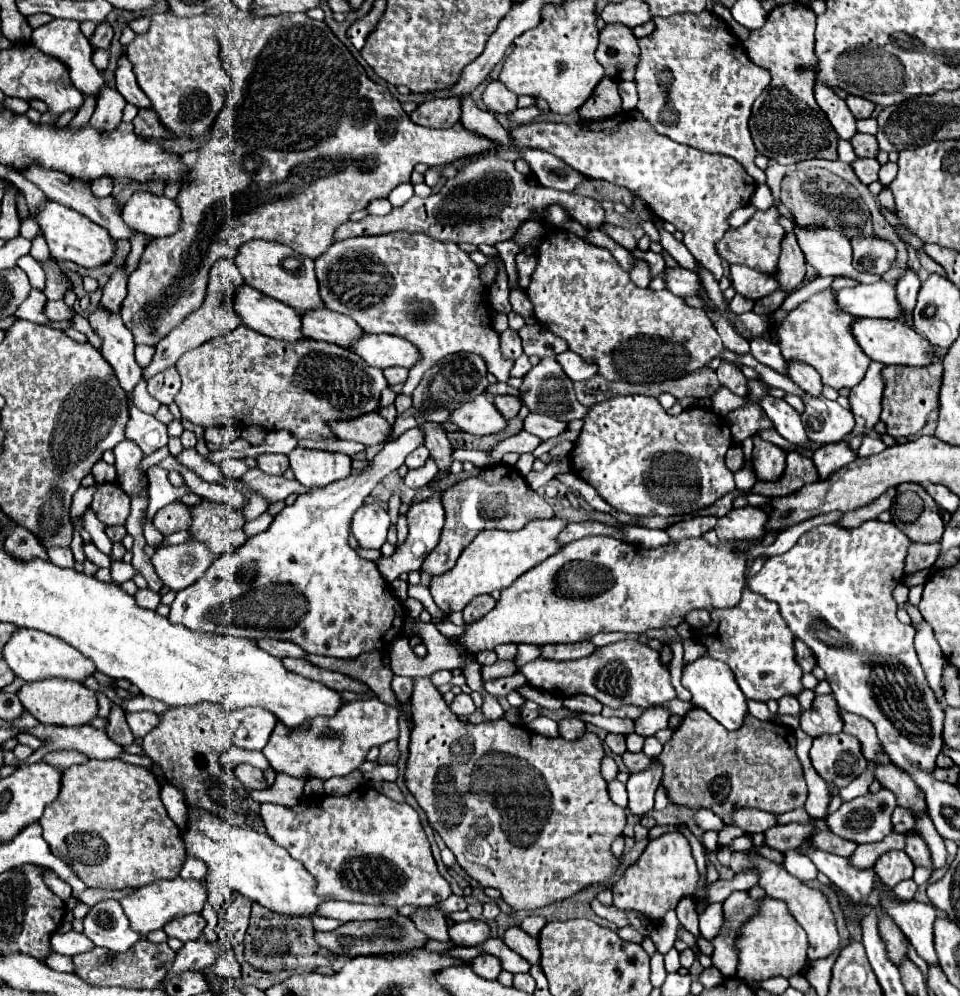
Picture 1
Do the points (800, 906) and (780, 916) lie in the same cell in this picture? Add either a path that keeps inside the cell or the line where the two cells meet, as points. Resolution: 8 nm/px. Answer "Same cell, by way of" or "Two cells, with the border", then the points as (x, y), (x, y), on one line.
Two cells, with the border (766, 895), (784, 900), (788, 904), (795, 920), (805, 929), (809, 941), (808, 961)

